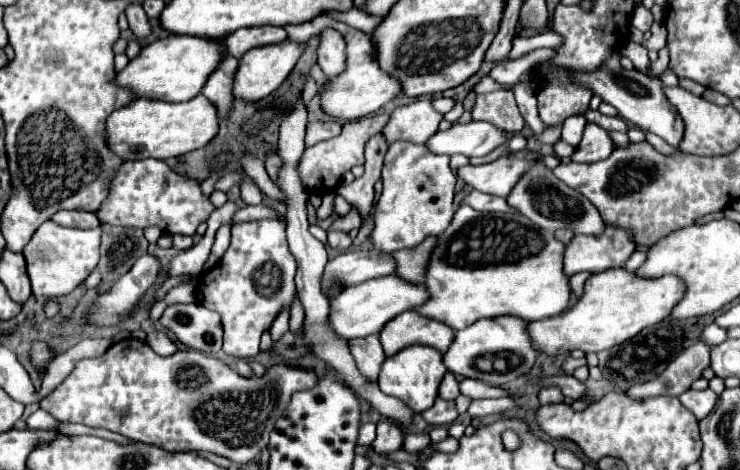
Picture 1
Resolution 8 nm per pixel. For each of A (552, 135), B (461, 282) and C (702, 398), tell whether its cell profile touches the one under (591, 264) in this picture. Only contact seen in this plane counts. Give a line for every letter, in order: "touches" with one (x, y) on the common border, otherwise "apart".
A: apart
B: touches (562, 261)
C: apart

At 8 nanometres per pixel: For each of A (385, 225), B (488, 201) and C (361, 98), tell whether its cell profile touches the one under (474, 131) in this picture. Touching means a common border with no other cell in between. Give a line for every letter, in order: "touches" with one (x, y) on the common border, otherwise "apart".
A: touches (436, 153)
B: apart
C: apart

